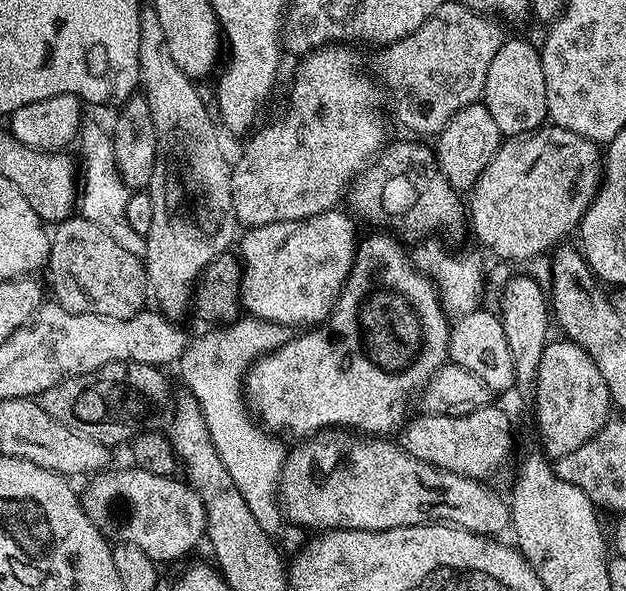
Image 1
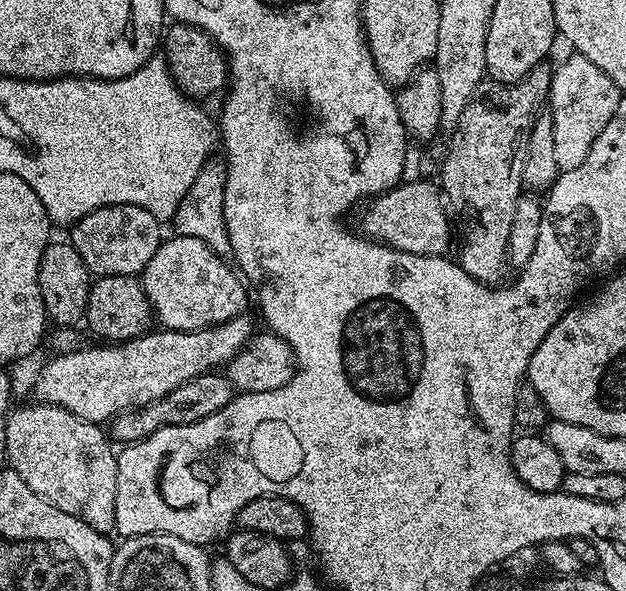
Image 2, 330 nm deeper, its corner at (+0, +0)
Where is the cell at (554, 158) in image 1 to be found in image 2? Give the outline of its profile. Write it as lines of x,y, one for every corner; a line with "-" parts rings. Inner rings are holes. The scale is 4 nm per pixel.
410,180
401,182
390,191
375,197
363,209
364,217
360,220
361,226
364,227
363,235
377,242
383,241
388,247
397,248
400,252
419,256
445,255
449,251
448,243
451,240
453,243
454,228
453,225
452,228
448,225
449,213
442,203
441,193
435,183
432,185
424,180

